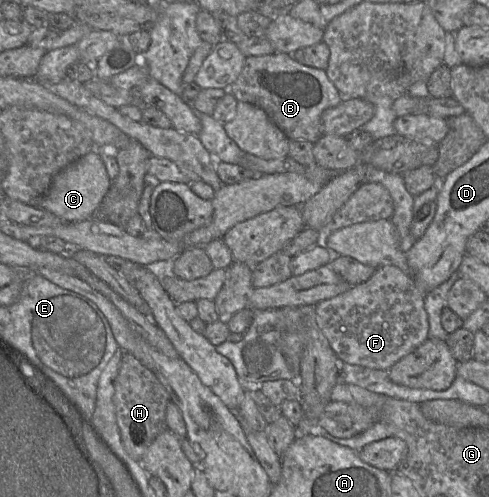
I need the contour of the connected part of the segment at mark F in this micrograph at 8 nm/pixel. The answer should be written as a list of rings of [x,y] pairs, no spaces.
[[[394,265],[376,268],[366,282],[345,293],[315,305],[317,324],[338,359],[344,363],[371,369],[389,370],[429,338],[429,324],[424,308],[424,295],[416,287],[412,275]]]

